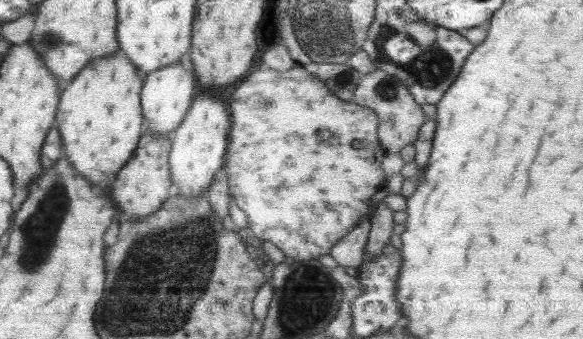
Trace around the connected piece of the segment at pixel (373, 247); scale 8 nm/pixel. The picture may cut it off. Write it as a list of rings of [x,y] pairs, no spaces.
[[[381,201],[375,211],[370,215],[371,229],[366,244],[366,257],[376,259],[384,246],[391,243],[392,230],[394,230],[394,210],[391,210],[384,201]]]

